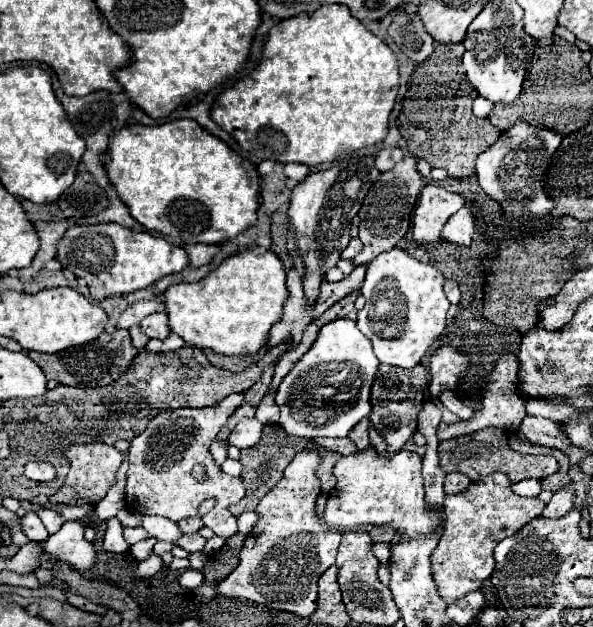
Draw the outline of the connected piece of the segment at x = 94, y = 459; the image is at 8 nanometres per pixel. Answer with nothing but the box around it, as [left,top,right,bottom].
[48,442,122,506]

